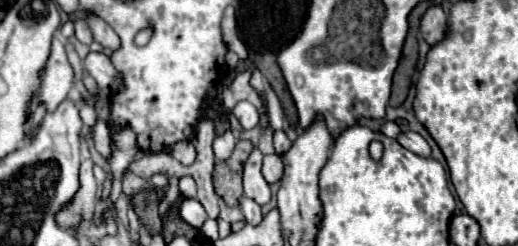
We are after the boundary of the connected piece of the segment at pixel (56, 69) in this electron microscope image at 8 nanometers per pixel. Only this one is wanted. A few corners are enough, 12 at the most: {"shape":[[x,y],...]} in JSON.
{"shape":[[54,38],[36,102],[48,112],[68,96],[74,72]]}

